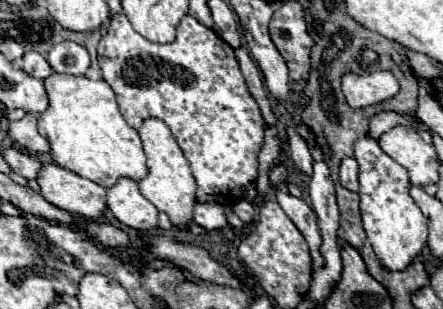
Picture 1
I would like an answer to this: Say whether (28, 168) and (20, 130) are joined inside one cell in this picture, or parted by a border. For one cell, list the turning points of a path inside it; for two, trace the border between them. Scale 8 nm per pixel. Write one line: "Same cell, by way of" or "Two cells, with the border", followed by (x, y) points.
Two cells, with the border (12, 145), (27, 151), (27, 153), (31, 153), (34, 154), (34, 156), (37, 156)

